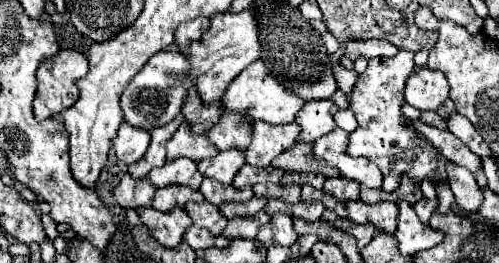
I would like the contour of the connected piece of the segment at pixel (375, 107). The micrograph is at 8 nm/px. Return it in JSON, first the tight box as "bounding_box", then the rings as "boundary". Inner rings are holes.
{"bounding_box":[347,51,447,191],"boundary":[[[399,51],[393,57],[373,57],[367,65],[367,71],[359,75],[359,81],[351,93],[351,111],[357,115],[359,127],[351,133],[347,153],[367,157],[381,169],[383,191],[395,191],[403,175],[409,175],[417,181],[423,181],[425,177],[429,177],[431,181],[447,179],[447,159],[443,159],[443,155],[439,155],[439,151],[435,151],[431,143],[419,139],[413,129],[405,127],[405,117],[401,113],[401,105],[405,101],[403,87],[413,73],[413,67],[413,53],[407,51]],[[407,153],[411,153],[413,157],[409,159]]]}

